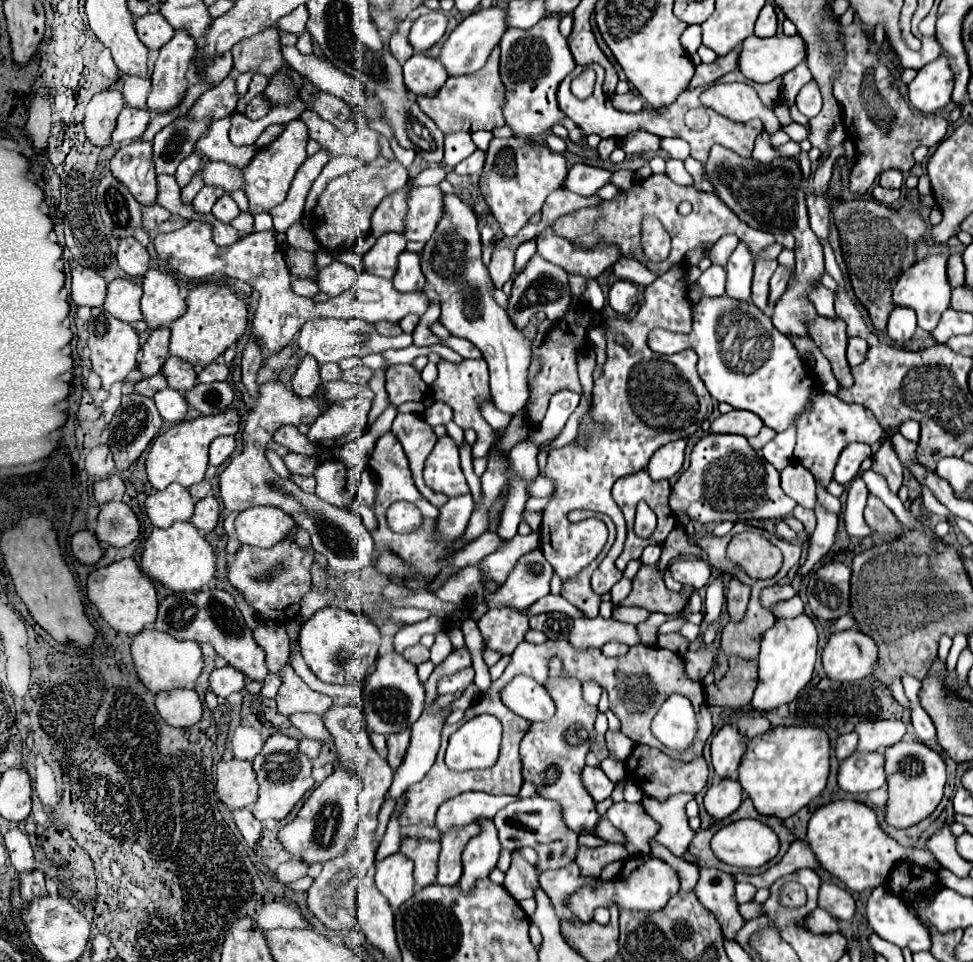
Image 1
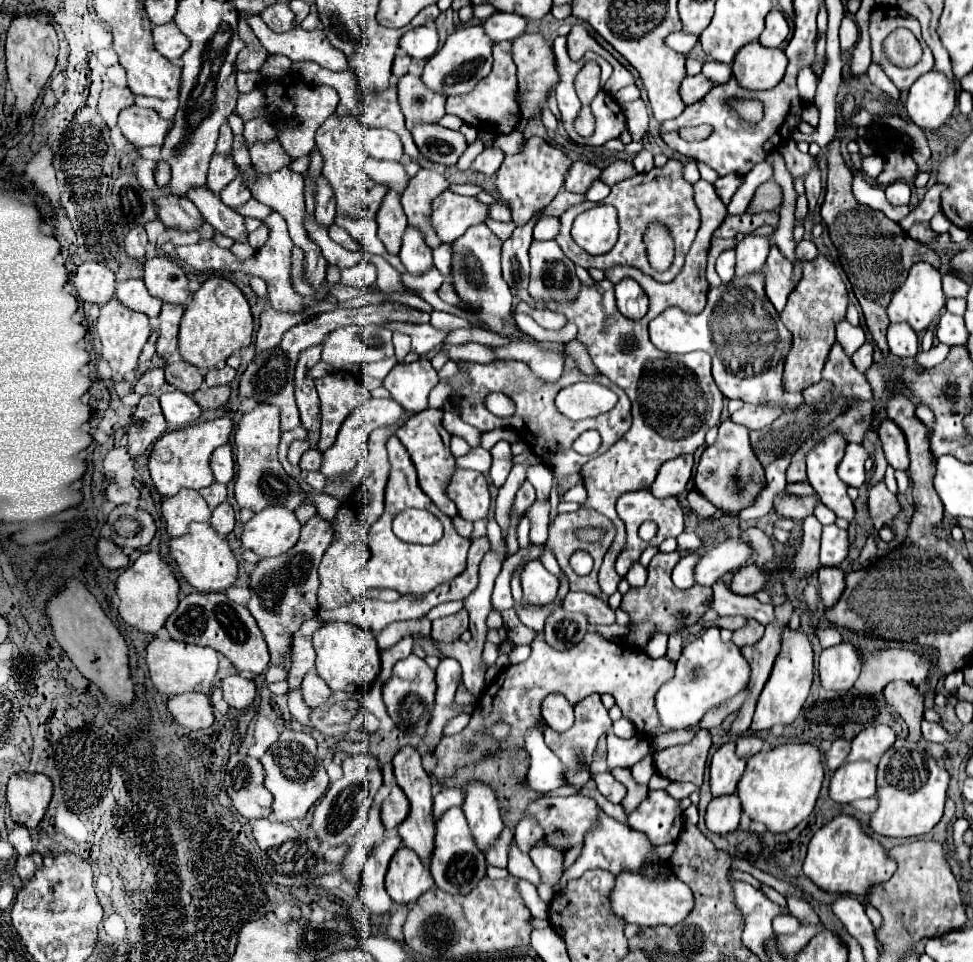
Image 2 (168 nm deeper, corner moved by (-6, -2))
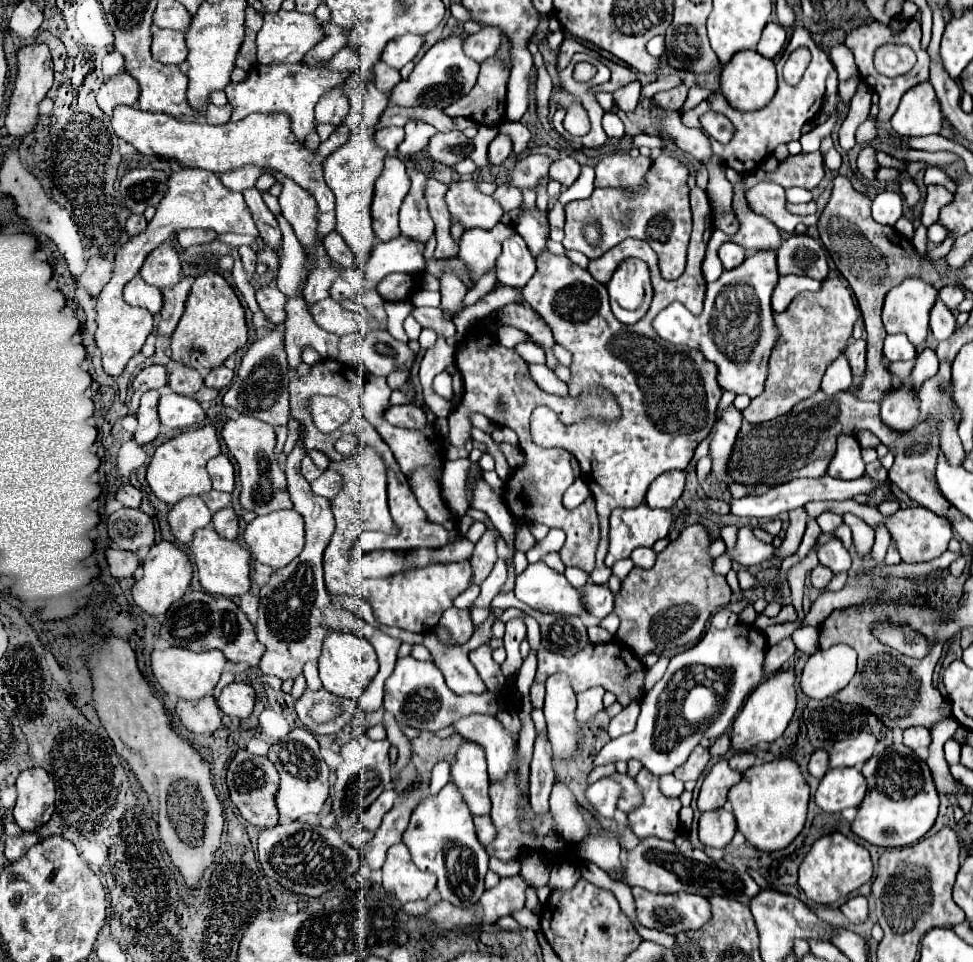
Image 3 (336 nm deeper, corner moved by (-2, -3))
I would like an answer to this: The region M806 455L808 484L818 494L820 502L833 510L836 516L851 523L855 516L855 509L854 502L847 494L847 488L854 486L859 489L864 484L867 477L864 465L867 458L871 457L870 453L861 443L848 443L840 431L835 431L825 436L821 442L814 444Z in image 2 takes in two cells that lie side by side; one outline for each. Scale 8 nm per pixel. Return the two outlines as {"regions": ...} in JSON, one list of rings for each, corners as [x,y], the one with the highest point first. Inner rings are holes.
{"regions":[[[[835,431],[812,446],[805,456],[805,463],[807,482],[818,494],[820,502],[851,523],[855,516],[854,502],[847,494],[847,484],[837,473],[847,445],[843,434]]],[[[848,443],[843,460],[838,466],[839,478],[847,484],[860,488],[866,480],[865,461],[870,458],[870,453],[865,450],[861,443]]]]}

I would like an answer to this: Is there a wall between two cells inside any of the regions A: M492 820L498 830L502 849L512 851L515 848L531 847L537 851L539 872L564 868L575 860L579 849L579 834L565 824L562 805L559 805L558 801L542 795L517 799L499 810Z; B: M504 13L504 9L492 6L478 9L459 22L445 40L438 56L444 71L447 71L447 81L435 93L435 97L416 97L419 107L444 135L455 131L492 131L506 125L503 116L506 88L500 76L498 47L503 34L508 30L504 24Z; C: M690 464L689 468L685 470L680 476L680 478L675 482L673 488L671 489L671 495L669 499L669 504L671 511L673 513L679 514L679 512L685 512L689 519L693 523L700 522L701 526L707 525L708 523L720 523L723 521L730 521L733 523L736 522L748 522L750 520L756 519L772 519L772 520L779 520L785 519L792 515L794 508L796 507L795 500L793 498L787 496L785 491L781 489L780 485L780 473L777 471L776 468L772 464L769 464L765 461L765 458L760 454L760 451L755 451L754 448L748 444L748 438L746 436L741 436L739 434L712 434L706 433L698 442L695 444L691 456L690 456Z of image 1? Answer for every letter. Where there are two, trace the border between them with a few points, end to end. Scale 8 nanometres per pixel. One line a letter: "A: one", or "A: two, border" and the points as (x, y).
A: one
B: two, border (497, 47), (489, 54), (486, 62), (476, 71), (470, 74), (447, 77)
C: one

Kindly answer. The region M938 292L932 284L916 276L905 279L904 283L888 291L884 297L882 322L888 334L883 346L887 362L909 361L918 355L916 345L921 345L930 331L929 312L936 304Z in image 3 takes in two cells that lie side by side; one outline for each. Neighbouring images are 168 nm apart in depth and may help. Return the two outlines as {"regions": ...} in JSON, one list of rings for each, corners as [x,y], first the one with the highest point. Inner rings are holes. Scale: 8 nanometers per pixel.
{"regions":[[[[916,276],[905,279],[904,283],[888,291],[884,297],[882,322],[887,334],[903,333],[913,346],[923,343],[930,331],[929,312],[936,304],[938,292],[932,284]]],[[[903,333],[888,334],[883,346],[883,355],[887,362],[909,361],[918,355],[916,347]]]]}

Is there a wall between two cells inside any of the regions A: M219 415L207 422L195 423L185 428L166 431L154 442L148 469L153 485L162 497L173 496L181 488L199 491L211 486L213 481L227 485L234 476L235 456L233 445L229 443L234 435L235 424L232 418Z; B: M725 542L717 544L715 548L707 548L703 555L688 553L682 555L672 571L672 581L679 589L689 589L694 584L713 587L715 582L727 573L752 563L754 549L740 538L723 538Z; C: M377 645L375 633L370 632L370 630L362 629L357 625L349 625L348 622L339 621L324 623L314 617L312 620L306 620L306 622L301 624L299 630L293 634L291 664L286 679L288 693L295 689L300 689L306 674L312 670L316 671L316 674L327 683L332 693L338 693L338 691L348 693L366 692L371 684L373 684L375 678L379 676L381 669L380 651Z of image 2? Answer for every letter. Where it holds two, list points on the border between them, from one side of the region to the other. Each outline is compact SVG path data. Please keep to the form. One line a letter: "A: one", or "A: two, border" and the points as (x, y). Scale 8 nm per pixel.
A: two, border (228, 443), (220, 445), (210, 455), (209, 464), (214, 480)
B: two, border (701, 555), (694, 564), (692, 571), (695, 583)
C: two, border (324, 624), (311, 637), (312, 648), (315, 653), (313, 669)

